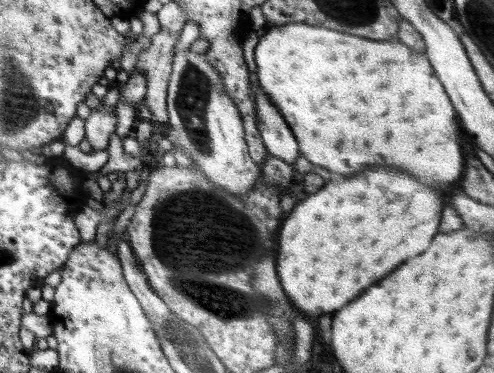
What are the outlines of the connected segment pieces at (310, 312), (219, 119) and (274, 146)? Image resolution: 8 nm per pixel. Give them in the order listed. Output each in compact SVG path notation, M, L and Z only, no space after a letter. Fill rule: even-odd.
M368 168L368 172L360 172L360 176L328 182L318 194L312 194L310 198L300 202L284 222L284 228L280 228L276 272L282 290L296 308L294 312L300 312L308 318L318 318L322 314L340 310L358 294L362 294L370 284L380 282L386 274L396 270L404 260L422 254L438 232L442 208L444 198L436 188L424 186L418 180L414 180L408 172L396 168Z
M189 48L175 53L167 84L170 130L165 136L175 146L182 148L215 186L236 196L246 196L262 170L250 157L240 111L225 93L220 80L205 53L192 53Z
M261 88L257 93L256 116L257 127L260 128L267 152L291 165L295 170L294 161L300 157L298 141L292 134L290 126L284 122L283 115L280 114L280 111L272 104L272 101Z

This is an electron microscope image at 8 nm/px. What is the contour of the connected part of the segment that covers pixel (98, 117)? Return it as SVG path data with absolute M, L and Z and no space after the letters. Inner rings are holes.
M103 102L85 119L85 139L89 142L94 153L104 152L108 147L110 134L115 132L115 108L110 111Z

